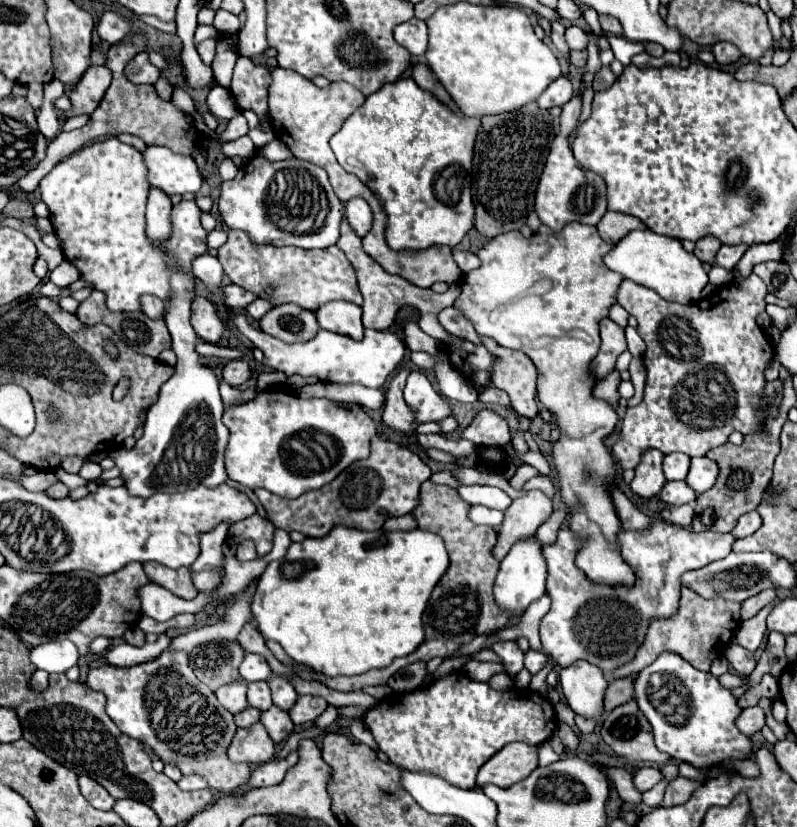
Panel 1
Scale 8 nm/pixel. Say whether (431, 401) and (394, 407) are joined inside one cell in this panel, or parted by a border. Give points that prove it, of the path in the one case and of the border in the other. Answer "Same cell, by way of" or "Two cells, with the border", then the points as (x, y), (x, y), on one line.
Two cells, with the border (413, 371), (410, 373), (404, 387), (403, 398), (408, 404), (416, 424)

